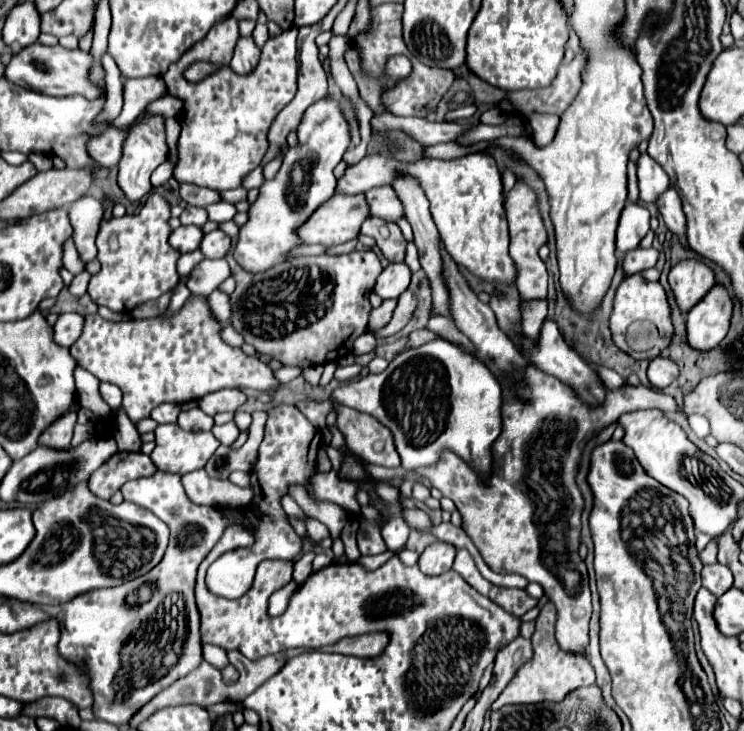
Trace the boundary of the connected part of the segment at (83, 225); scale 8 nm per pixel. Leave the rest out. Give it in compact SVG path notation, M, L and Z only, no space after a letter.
M82 197L70 205L68 217L70 217L72 229L74 229L72 239L74 239L80 259L84 263L88 263L96 257L94 239L96 239L98 223L100 223L102 215L104 215L102 203L100 203L100 199L94 199L94 197Z

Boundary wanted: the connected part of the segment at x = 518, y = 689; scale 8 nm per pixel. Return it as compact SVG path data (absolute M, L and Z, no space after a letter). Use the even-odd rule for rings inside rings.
M546 603L540 609L540 615L536 619L536 629L532 635L532 649L534 655L528 663L524 663L518 673L514 675L514 679L508 683L508 687L502 691L502 695L492 703L492 711L508 705L508 703L542 703L542 701L562 701L570 691L584 687L584 685L592 685L596 681L594 677L594 669L588 661L588 657L580 657L580 655L572 655L572 653L564 653L556 639L554 639L554 623L556 623L556 607L552 603Z

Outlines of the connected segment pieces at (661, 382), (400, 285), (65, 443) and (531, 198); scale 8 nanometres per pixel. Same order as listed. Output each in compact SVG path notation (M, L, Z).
M654 357L654 359L650 359L648 371L646 371L650 385L656 387L656 389L668 387L676 379L676 373L678 373L676 363L668 361L666 357Z
M390 263L378 275L374 293L382 299L398 299L408 289L410 277L412 277L412 273L406 263Z
M78 399L70 405L68 413L60 415L60 419L56 419L42 435L40 435L40 445L48 445L48 447L54 447L54 449L66 449L70 447L70 441L72 441L72 431L74 431L74 425L76 425L76 417L78 417L78 409L80 409L80 403Z
M516 183L516 187L506 195L506 217L510 227L510 257L516 261L516 267L520 267L520 277L516 279L516 287L520 291L520 303L546 299L546 265L538 257L538 249L546 245L546 229L538 211L538 201L532 189L528 189L524 183Z

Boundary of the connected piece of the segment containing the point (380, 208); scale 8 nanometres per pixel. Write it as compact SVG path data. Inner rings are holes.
M384 185L380 189L370 189L366 193L368 205L372 209L374 217L380 217L384 221L392 221L396 223L398 219L404 217L404 207L400 203L400 199L396 197L396 191L390 185Z

